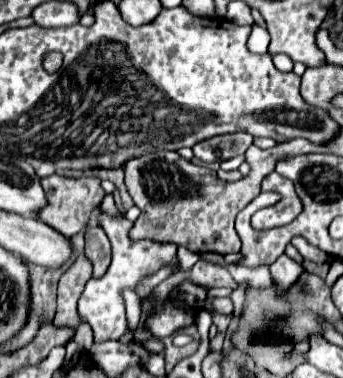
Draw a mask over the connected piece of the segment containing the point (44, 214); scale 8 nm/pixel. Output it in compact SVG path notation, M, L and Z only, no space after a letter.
M51 174L47 178L41 178L41 186L47 196L47 206L35 212L33 218L43 220L45 224L51 224L51 228L57 228L57 232L63 232L63 236L71 236L84 231L89 214L93 208L97 208L103 200L103 188L101 180L97 176L81 176L81 178L67 178L59 174Z

